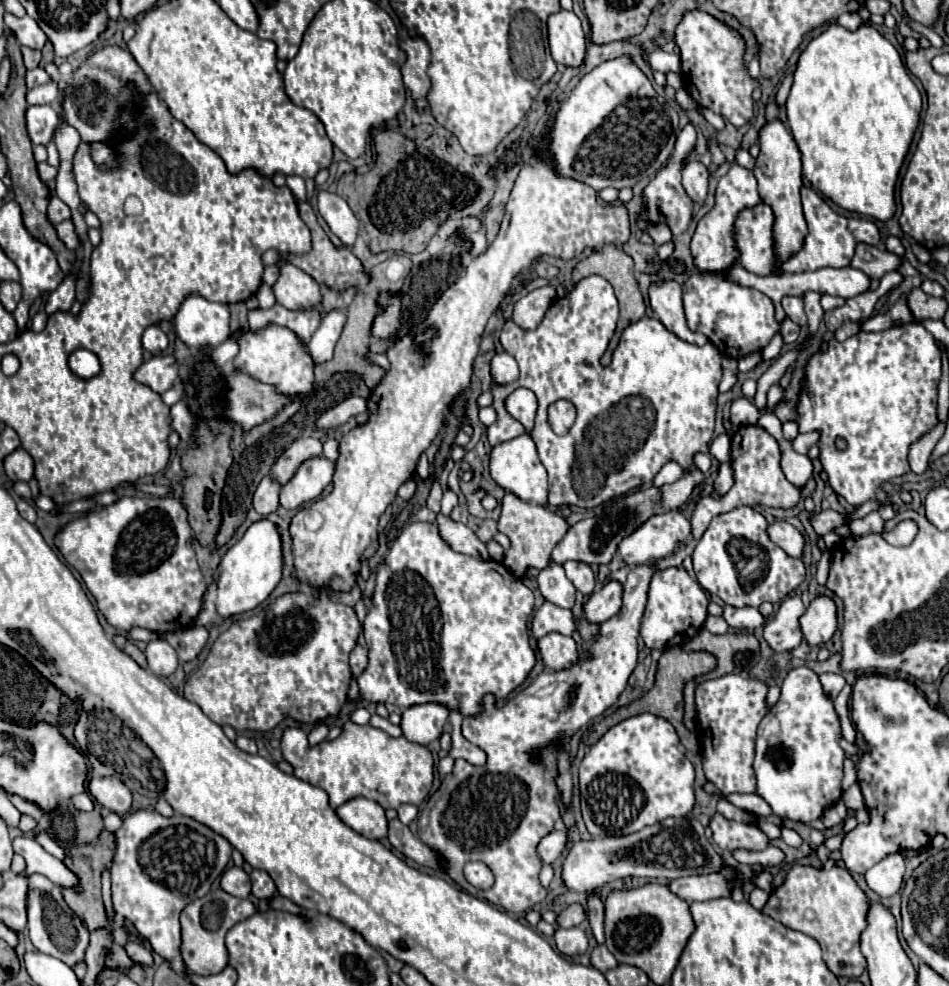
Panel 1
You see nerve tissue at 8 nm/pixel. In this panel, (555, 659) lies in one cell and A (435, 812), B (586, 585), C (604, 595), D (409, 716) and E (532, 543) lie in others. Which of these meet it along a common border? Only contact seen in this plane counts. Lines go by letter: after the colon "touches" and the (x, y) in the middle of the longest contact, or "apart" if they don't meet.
A: touches (564, 668)
B: apart
C: apart
D: apart
E: apart

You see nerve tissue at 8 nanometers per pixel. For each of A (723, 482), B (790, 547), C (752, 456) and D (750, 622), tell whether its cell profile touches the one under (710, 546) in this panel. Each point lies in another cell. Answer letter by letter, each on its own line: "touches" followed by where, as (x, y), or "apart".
A: apart
B: touches (779, 546)
C: touches (722, 514)
D: touches (741, 607)

